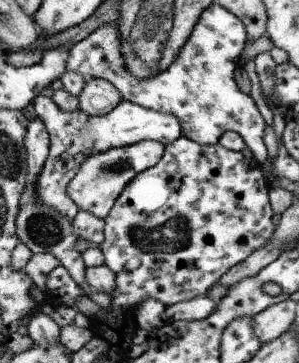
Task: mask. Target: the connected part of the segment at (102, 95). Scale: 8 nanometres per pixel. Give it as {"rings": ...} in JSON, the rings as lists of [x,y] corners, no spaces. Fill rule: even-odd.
{"rings":[[[92,78],[85,82],[79,95],[79,108],[89,116],[101,116],[110,113],[123,97],[110,81]]]}

